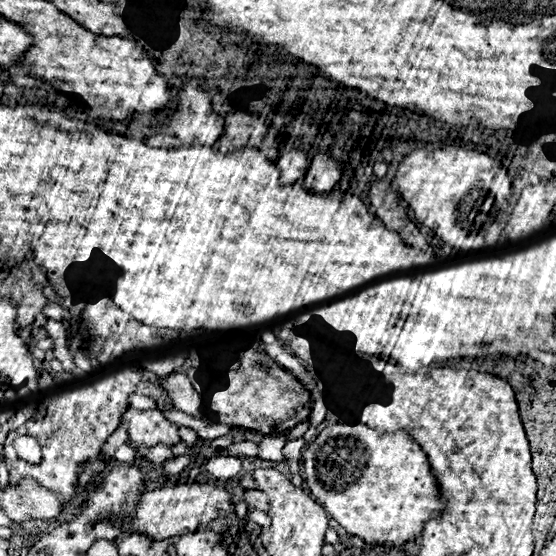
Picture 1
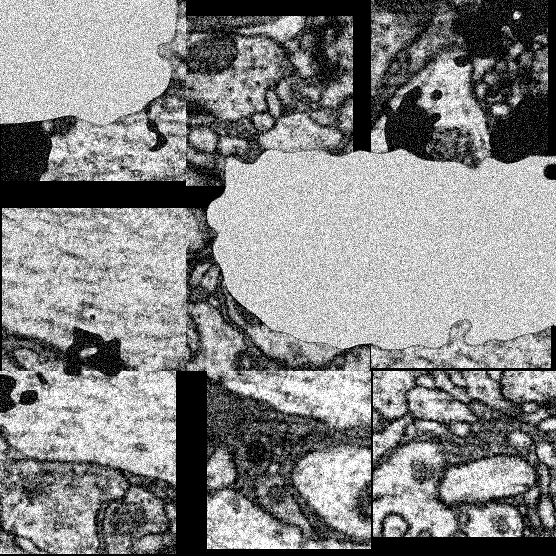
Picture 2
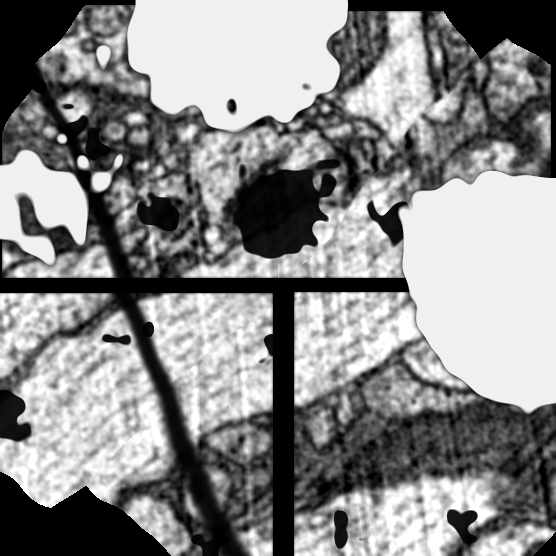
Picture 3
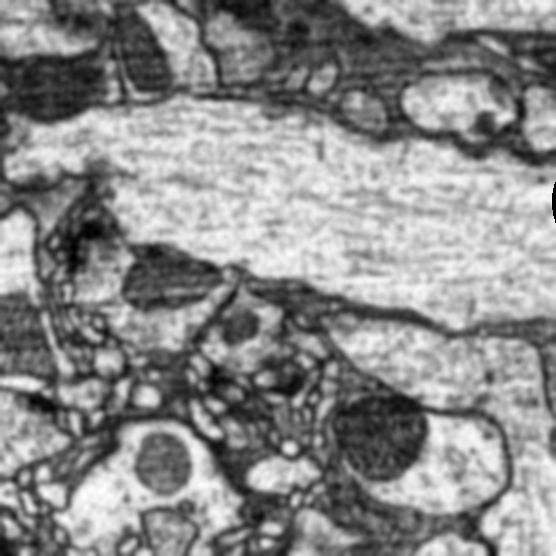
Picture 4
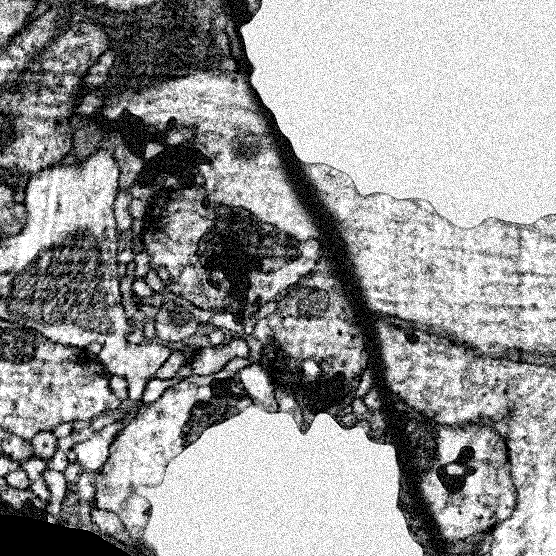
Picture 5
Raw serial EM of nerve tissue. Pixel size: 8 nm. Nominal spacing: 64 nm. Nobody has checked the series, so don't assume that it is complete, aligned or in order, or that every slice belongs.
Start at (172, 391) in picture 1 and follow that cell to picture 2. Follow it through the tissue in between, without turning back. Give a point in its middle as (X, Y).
(480, 387)

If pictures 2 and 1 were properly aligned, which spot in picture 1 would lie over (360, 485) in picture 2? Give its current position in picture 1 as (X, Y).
(470, 191)

